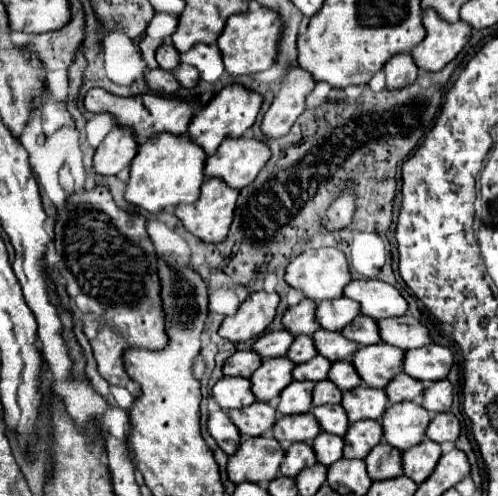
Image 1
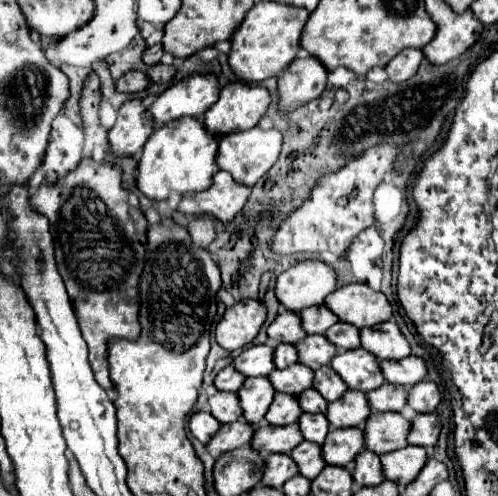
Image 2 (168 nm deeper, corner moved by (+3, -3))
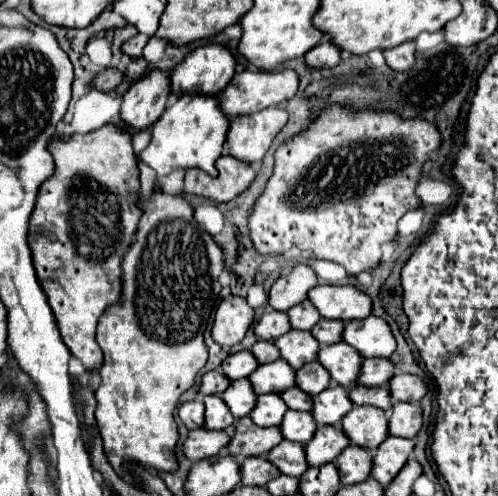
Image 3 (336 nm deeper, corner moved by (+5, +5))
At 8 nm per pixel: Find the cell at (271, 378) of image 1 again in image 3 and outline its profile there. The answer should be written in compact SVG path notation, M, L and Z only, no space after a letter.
M247 378L243 380L235 380L229 384L229 388L221 394L223 402L227 404L227 408L231 410L231 414L235 418L243 418L243 416L249 416L249 412L253 410L255 406L255 392L251 388L251 382Z

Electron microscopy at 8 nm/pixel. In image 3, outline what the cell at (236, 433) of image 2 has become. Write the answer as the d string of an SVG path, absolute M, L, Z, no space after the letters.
M197 428L197 430L191 430L187 440L183 442L183 454L191 462L211 458L211 456L217 456L227 446L227 440L229 440L229 434L225 430L205 432L203 428Z

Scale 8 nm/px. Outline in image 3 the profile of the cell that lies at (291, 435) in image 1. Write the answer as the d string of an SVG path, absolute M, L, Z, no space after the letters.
M245 416L245 418L241 418L237 422L227 450L235 458L265 456L281 440L283 440L283 436L279 436L279 428L277 426L261 428L261 426L255 426L249 416Z

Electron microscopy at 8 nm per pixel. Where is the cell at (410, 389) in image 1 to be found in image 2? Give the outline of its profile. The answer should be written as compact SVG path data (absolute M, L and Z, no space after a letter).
M385 382L381 388L367 394L369 406L379 412L401 412L401 408L407 404L407 386L397 386Z

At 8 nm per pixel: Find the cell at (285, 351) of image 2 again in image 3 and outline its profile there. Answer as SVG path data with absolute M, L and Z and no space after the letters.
M257 340L255 346L251 348L251 354L255 356L255 360L259 364L275 362L275 358L279 358L279 350L275 348L275 344L273 342L265 342L265 340Z

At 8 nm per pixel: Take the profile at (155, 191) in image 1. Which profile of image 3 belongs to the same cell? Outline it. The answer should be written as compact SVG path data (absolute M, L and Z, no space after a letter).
M183 94L179 96L163 116L151 126L151 144L141 152L141 160L149 164L157 176L167 176L175 168L201 168L209 176L217 176L215 160L223 152L223 144L229 130L229 118L221 110L217 96Z

